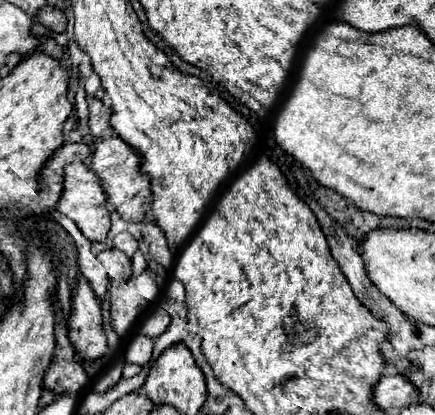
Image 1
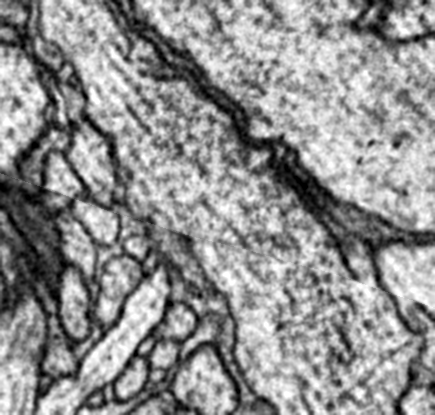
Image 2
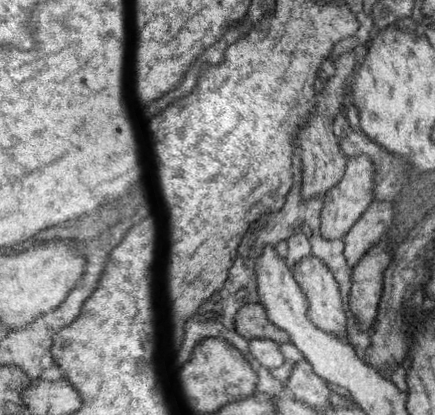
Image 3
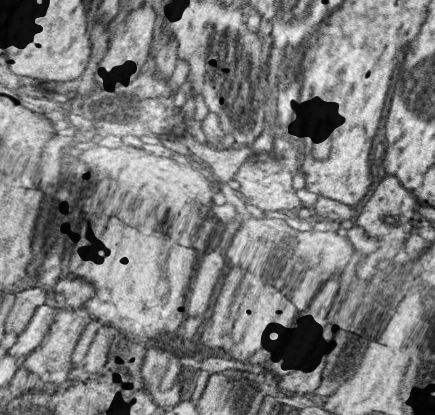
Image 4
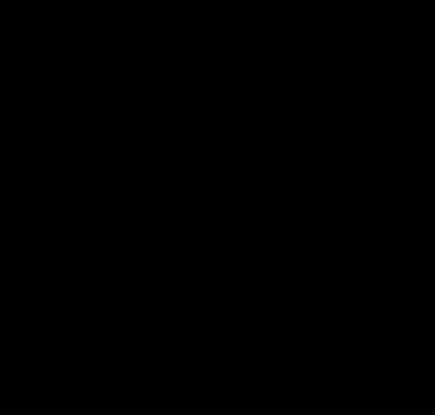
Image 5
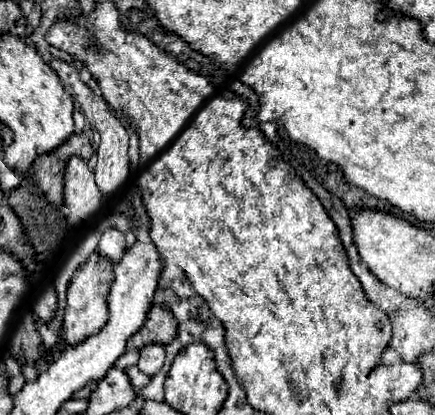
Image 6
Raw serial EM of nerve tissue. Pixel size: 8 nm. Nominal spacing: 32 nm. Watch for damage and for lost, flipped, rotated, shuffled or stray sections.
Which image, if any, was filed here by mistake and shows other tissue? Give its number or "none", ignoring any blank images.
4

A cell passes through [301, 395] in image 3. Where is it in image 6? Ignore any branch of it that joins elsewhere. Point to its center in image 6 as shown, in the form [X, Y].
[115, 391]

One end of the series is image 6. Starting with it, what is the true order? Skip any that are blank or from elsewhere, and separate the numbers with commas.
6, 3, 2, 1

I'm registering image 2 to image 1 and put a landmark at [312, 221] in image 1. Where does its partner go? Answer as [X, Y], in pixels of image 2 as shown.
[326, 234]

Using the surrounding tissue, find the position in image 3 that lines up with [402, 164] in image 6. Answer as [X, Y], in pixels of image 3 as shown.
[29, 188]

